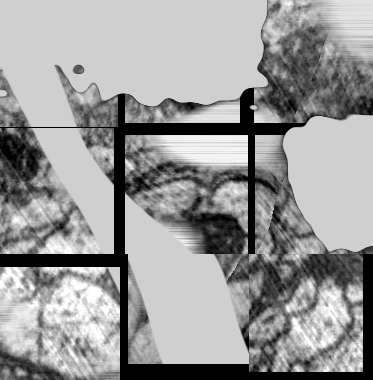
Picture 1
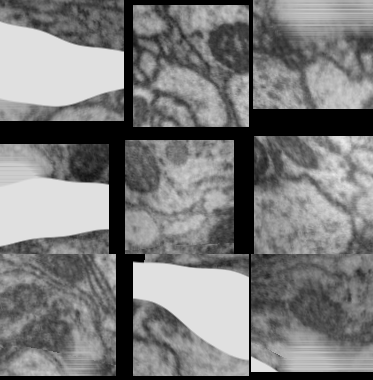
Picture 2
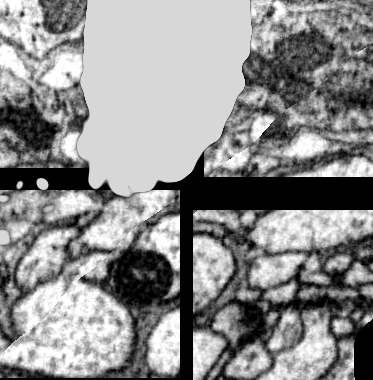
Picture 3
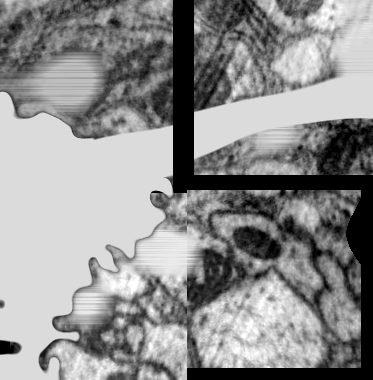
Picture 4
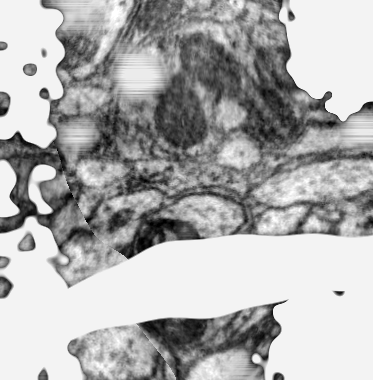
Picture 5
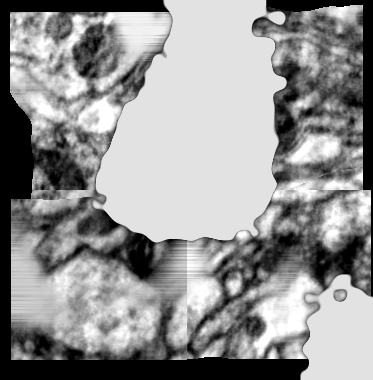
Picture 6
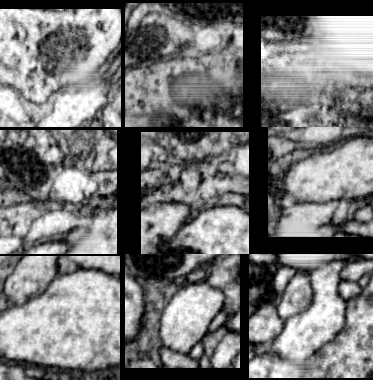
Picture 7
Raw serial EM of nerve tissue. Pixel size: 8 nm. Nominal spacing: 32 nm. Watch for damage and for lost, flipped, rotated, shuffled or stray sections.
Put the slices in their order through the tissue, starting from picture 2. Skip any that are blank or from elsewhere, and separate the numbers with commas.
2, 4, 6, 5, 1, 3, 7

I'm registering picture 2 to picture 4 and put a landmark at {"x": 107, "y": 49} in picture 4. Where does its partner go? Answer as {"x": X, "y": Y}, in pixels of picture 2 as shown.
{"x": 353, "y": 306}

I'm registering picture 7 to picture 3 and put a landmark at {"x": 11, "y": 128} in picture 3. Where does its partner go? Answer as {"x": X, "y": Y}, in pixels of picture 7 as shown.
{"x": 7, "y": 167}

